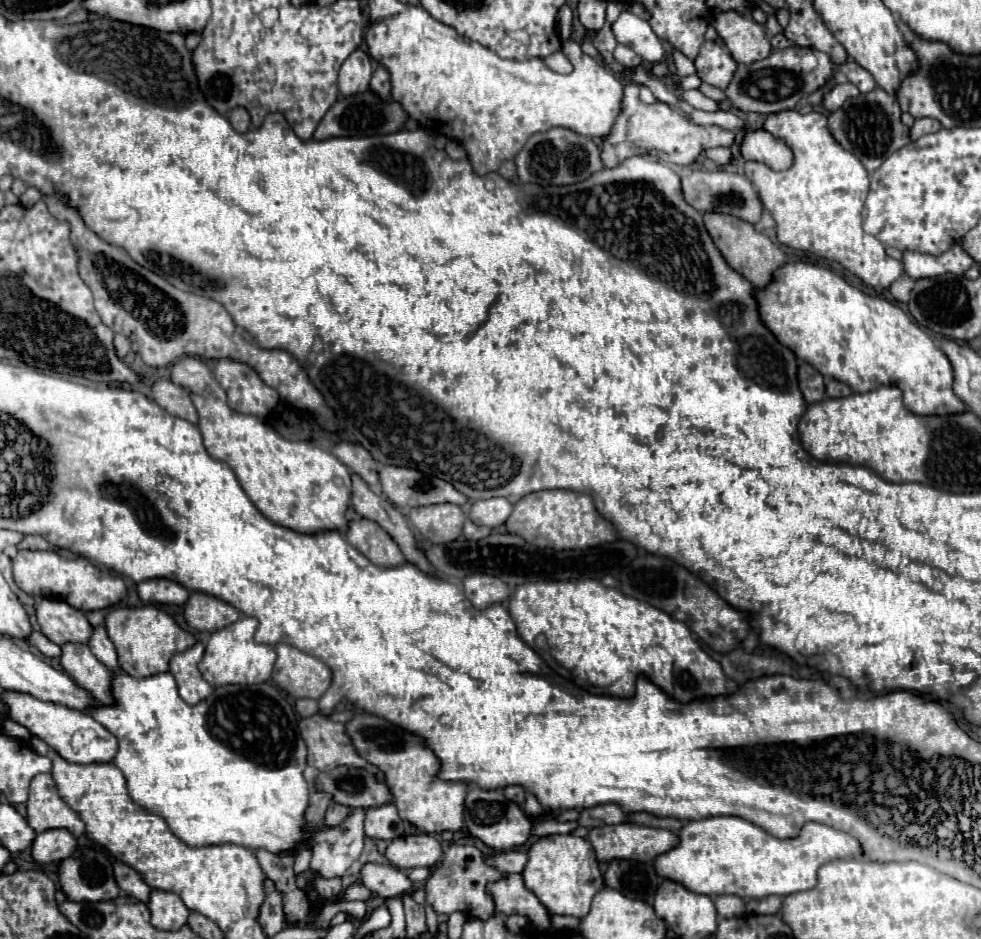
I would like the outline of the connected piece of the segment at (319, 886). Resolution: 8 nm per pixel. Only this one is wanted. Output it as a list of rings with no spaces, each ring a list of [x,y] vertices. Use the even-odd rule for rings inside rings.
[[[338,877],[336,879],[314,879],[314,887],[322,899],[334,901],[342,891],[342,881]]]

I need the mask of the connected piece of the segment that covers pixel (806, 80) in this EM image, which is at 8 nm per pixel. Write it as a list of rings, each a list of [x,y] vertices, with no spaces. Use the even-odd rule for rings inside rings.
[[[788,47],[782,51],[774,51],[770,53],[770,57],[750,63],[750,65],[738,65],[738,71],[734,73],[732,83],[726,89],[728,99],[732,101],[734,107],[738,107],[740,111],[756,111],[756,113],[778,113],[778,111],[786,111],[786,109],[794,109],[798,99],[812,95],[814,91],[818,91],[820,87],[824,87],[836,71],[842,71],[848,81],[852,85],[856,85],[860,89],[860,93],[870,93],[876,87],[876,81],[872,79],[872,75],[862,69],[856,61],[848,59],[846,63],[834,63],[830,59],[830,55],[822,53],[822,51],[812,51],[812,55],[818,59],[816,69],[812,69],[810,73],[804,73],[800,67],[800,57],[806,53],[804,47]]]

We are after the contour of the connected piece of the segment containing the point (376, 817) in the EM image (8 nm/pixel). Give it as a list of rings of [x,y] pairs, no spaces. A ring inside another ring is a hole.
[[[388,803],[376,809],[366,809],[364,831],[372,839],[396,839],[402,837],[404,825],[398,815],[396,805]]]

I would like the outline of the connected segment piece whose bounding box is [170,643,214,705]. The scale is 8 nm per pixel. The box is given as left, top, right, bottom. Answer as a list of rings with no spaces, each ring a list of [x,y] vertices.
[[[196,643],[184,653],[176,653],[170,659],[170,673],[174,675],[178,683],[178,693],[188,705],[196,705],[202,699],[210,697],[214,693],[214,687],[202,679],[198,671],[200,663],[200,649],[204,649],[202,643]]]

